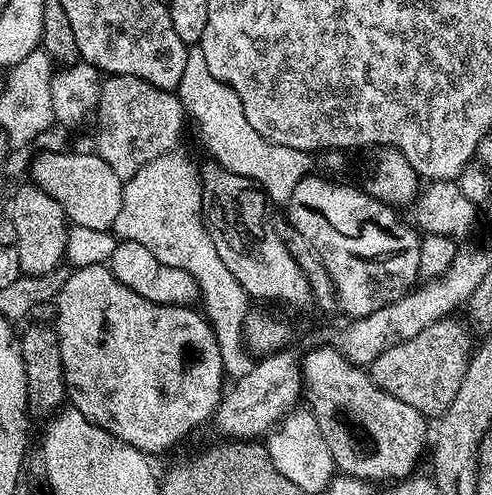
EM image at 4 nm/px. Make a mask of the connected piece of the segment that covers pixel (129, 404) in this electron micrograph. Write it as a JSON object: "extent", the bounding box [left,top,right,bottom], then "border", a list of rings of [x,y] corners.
{"extent":[55,264,223,455],"border":[[[108,264],[83,266],[74,268],[70,272],[67,283],[63,283],[61,294],[55,298],[57,305],[57,332],[59,351],[62,352],[62,369],[65,376],[65,391],[67,401],[72,408],[80,411],[91,423],[103,427],[111,435],[123,439],[131,447],[141,450],[146,455],[161,453],[164,449],[169,449],[172,445],[177,445],[192,429],[197,429],[205,420],[207,422],[214,416],[217,405],[223,396],[223,370],[221,367],[221,356],[219,355],[219,343],[213,334],[213,327],[196,308],[188,305],[160,305],[145,299],[142,295],[137,295],[131,291],[130,287],[125,287],[115,279],[115,275],[109,270]]]}

